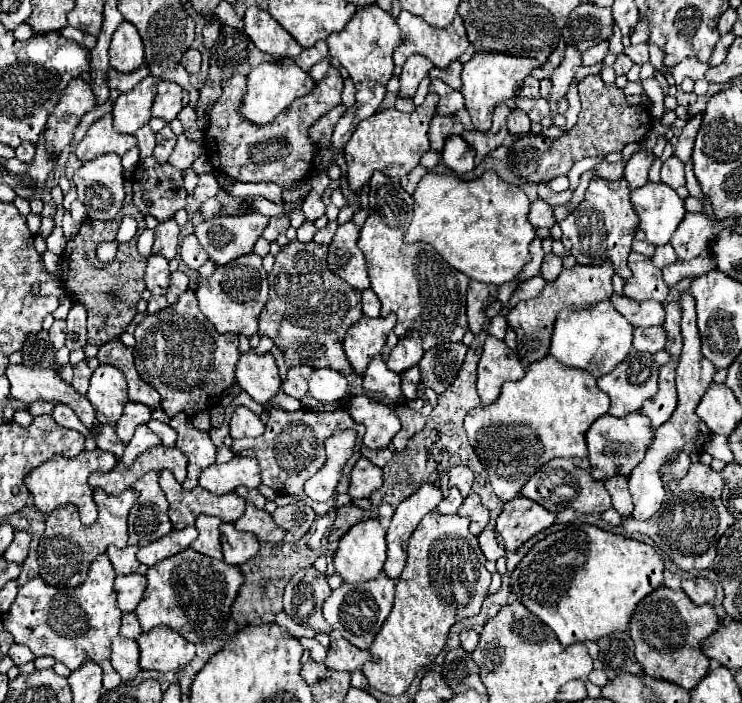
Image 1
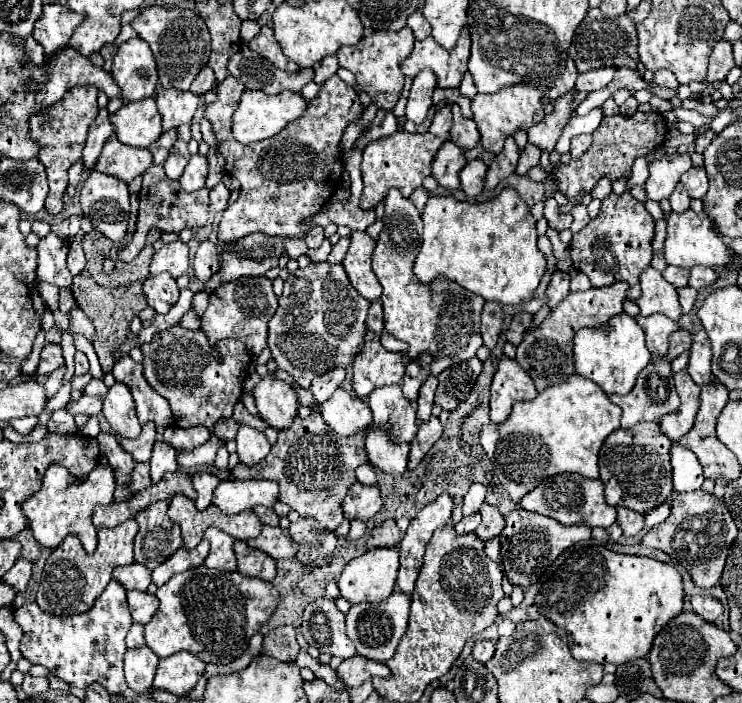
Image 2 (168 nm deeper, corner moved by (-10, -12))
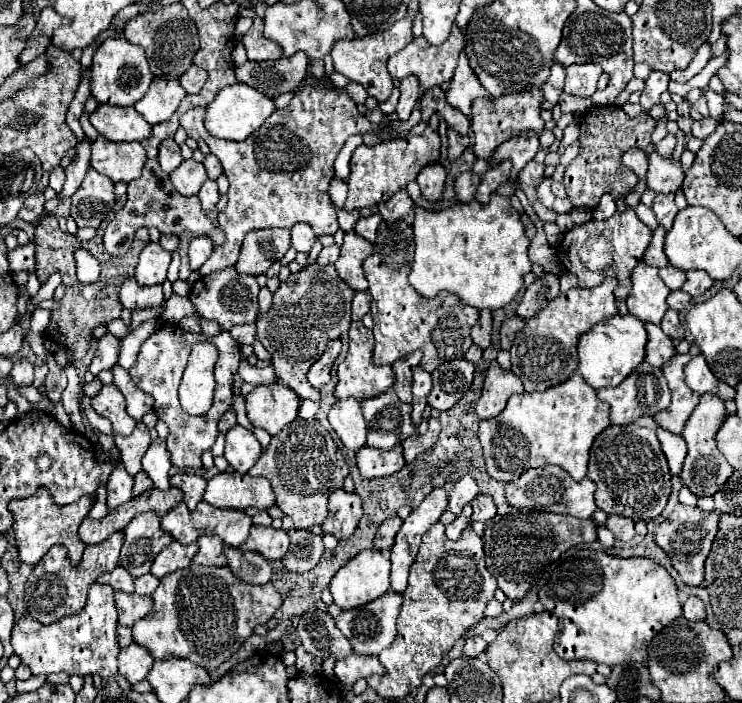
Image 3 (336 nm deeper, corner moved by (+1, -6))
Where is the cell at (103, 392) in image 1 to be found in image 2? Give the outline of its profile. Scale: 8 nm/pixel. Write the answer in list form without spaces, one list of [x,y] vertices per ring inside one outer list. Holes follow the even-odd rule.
[[[115,382],[109,388],[103,400],[103,416],[107,418],[111,428],[123,438],[135,438],[141,432],[131,390],[121,382]]]

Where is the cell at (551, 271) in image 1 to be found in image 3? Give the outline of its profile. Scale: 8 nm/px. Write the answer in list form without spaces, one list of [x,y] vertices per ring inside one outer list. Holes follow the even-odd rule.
[[[542,274],[536,278],[524,292],[522,302],[516,308],[516,314],[524,320],[534,318],[542,308],[548,306],[550,300],[554,300],[560,294],[560,280],[554,274]]]

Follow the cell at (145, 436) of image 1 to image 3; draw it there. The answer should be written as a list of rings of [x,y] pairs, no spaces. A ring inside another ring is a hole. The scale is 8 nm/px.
[[[156,438],[150,444],[148,452],[144,454],[142,466],[144,466],[144,472],[152,478],[156,488],[160,488],[160,490],[168,490],[170,488],[170,484],[168,484],[170,474],[168,472],[170,472],[172,464],[170,464],[170,454],[166,450],[166,442],[164,440]]]

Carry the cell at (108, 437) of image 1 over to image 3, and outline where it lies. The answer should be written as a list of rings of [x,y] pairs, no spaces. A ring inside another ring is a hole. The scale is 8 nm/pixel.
[[[144,472],[134,478],[134,496],[140,496],[142,492],[146,492],[150,488],[152,488],[152,482],[150,482],[150,478]]]

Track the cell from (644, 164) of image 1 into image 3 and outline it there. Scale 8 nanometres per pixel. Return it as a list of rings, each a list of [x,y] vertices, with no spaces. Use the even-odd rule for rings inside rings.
[[[652,152],[648,160],[648,188],[660,194],[674,194],[682,188],[684,170],[680,162],[674,158],[662,158],[660,154]]]

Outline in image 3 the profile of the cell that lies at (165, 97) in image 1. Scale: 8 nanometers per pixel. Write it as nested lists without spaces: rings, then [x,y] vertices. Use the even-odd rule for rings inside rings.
[[[154,78],[148,92],[144,94],[142,100],[136,102],[136,110],[150,122],[150,124],[160,124],[168,120],[180,100],[186,96],[186,90],[180,86],[178,80],[174,78]]]

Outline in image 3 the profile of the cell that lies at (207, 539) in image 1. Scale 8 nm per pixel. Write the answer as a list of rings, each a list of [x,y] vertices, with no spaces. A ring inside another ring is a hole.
[[[204,534],[198,538],[198,554],[192,558],[192,564],[204,564],[204,566],[226,566],[226,556],[222,552],[224,544],[216,534]]]

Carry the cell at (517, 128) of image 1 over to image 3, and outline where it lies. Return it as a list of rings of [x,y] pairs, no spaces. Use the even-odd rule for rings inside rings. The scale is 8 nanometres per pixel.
[[[534,160],[528,164],[528,168],[524,168],[520,172],[520,182],[526,184],[526,186],[534,186],[536,188],[542,180],[544,180],[544,166],[536,164]]]

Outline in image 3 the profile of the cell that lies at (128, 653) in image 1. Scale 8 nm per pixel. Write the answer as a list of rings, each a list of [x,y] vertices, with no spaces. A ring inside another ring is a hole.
[[[130,644],[130,646],[122,648],[118,654],[118,672],[130,684],[136,684],[146,678],[146,674],[152,668],[152,662],[154,662],[154,658],[148,654],[148,650],[144,650],[144,646]]]

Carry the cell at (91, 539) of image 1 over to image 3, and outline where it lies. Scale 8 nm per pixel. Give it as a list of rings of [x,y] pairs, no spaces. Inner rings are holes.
[[[112,534],[100,546],[86,546],[78,568],[70,566],[68,554],[64,554],[64,546],[52,546],[52,550],[48,550],[42,556],[42,560],[34,566],[34,570],[26,582],[24,602],[26,602],[26,610],[32,614],[32,618],[38,620],[40,624],[52,624],[64,616],[78,614],[86,604],[88,588],[96,582],[96,578],[118,566],[118,554],[122,548],[122,540],[124,540],[124,534]]]

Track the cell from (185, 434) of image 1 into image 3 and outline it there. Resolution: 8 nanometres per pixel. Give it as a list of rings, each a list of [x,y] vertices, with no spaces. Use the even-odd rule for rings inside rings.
[[[178,472],[170,478],[170,486],[180,488],[184,492],[184,502],[188,506],[188,510],[194,510],[196,504],[202,500],[204,490],[206,490],[206,480],[202,476],[196,474],[188,474],[188,472]]]

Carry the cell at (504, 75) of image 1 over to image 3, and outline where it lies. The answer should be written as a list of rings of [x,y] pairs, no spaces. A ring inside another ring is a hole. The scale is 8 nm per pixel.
[[[540,90],[524,92],[524,94],[508,94],[498,100],[480,100],[472,104],[472,132],[474,132],[474,154],[478,158],[490,158],[490,154],[508,138],[514,138],[526,130],[542,134],[544,120],[540,118],[542,94]]]

